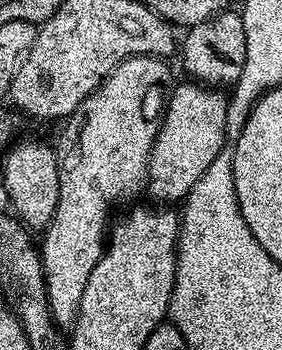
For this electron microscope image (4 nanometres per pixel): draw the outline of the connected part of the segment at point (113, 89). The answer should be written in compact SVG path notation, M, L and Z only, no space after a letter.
M133 55L125 59L68 116L64 124L66 127L61 131L61 140L55 143L59 169L59 205L55 205L55 217L44 228L45 240L40 240L39 250L47 281L47 301L51 305L51 317L58 328L72 328L77 320L79 301L83 301L83 289L87 289L91 269L95 269L107 243L109 210L112 209L113 202L129 186L137 187L140 183L142 186L146 178L149 154L155 138L155 123L145 116L145 98L156 87L168 88L174 82L173 71L165 63L168 62L164 58L155 55Z

